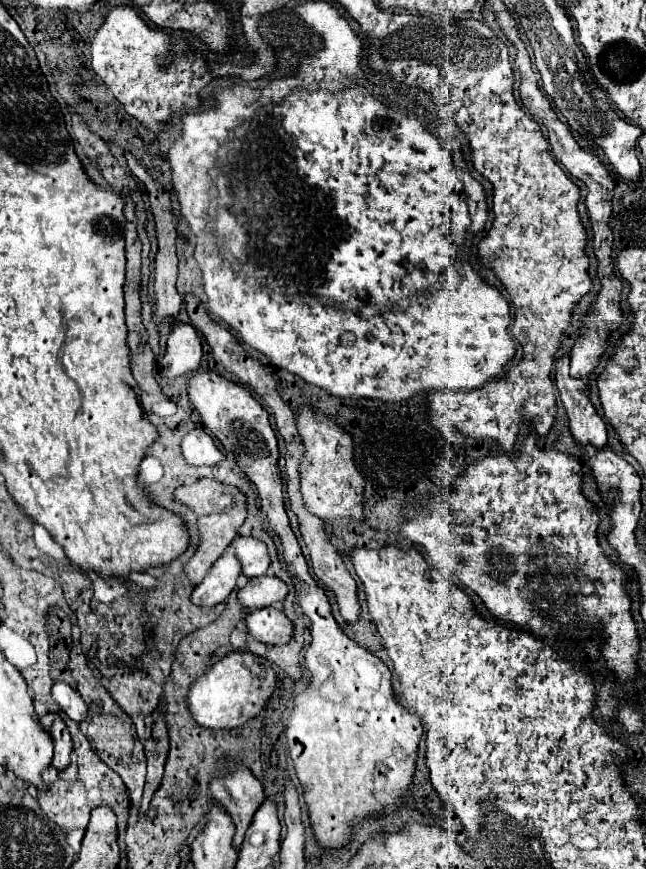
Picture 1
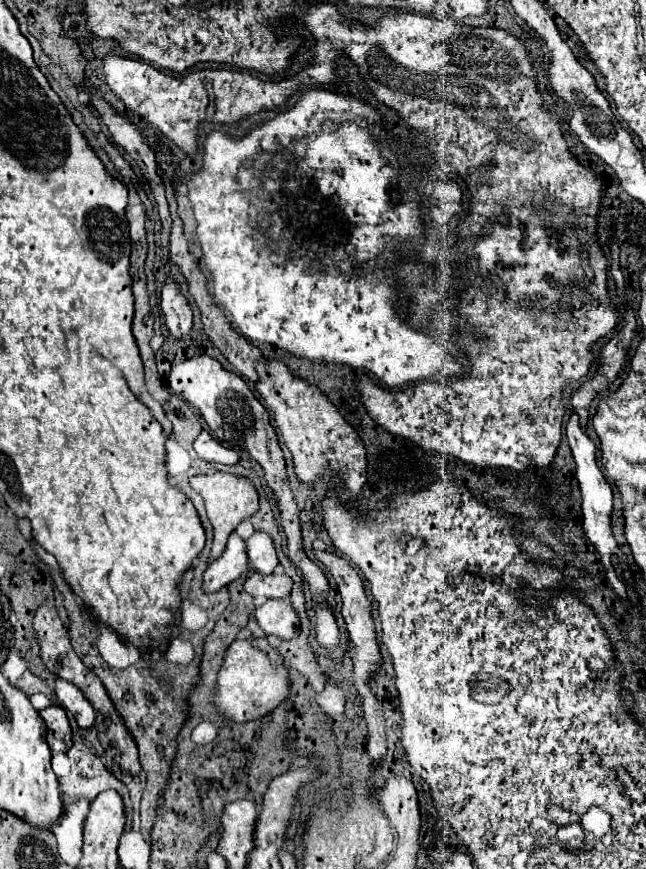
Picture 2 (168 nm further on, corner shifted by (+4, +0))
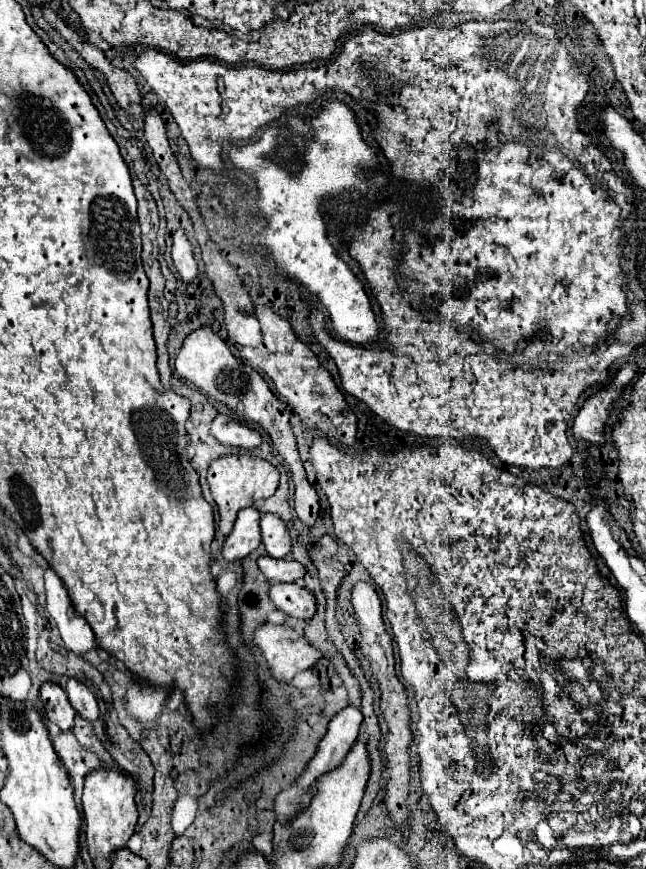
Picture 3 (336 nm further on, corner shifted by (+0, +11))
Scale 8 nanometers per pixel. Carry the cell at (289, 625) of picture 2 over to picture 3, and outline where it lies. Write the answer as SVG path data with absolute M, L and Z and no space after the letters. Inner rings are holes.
M273 584L269 596L287 616L309 620L317 610L315 594L299 584Z

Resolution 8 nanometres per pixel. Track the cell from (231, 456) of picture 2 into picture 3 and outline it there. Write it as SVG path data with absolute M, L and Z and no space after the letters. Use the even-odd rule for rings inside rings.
M219 414L213 424L211 424L211 434L227 446L239 446L245 450L253 450L257 446L261 446L263 438L257 430L249 428L247 424L227 416L227 414Z

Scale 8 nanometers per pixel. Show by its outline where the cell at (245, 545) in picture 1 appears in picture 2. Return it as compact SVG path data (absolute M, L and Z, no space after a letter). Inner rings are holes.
M253 533L247 541L247 557L249 557L249 565L263 573L263 575L269 575L273 573L273 569L279 565L277 561L277 553L275 553L275 547L273 547L273 541L269 539L269 535L265 533Z

